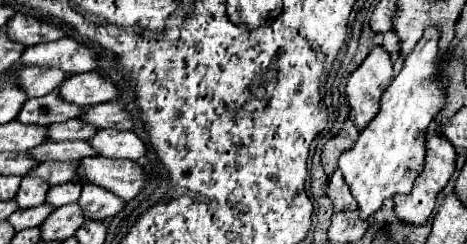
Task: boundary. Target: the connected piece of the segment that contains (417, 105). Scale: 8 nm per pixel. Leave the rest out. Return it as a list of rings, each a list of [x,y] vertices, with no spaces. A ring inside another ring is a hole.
[[[436,26],[424,30],[424,36],[416,44],[416,48],[406,56],[402,72],[386,88],[378,116],[360,132],[354,148],[346,150],[338,160],[338,166],[344,172],[344,180],[358,202],[360,218],[372,216],[386,198],[408,194],[418,176],[412,174],[414,166],[418,166],[422,172],[426,156],[426,128],[446,104],[444,68],[450,60],[450,50],[446,54],[440,54],[438,40],[440,30]],[[406,154],[410,154],[412,158],[408,164]]]

